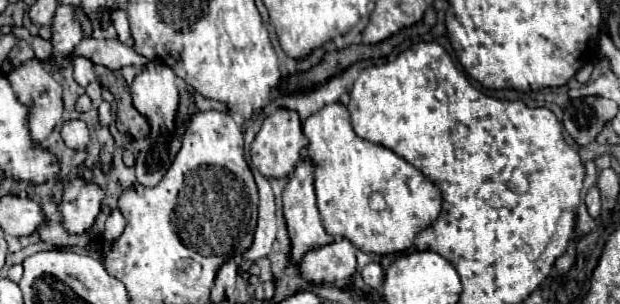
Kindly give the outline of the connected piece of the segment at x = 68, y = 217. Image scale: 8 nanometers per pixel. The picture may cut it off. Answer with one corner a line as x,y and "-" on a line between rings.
83,177
69,179
59,203
59,213
63,217
61,225
65,231
69,235
87,233
93,227
105,197
105,189
97,183
89,183

